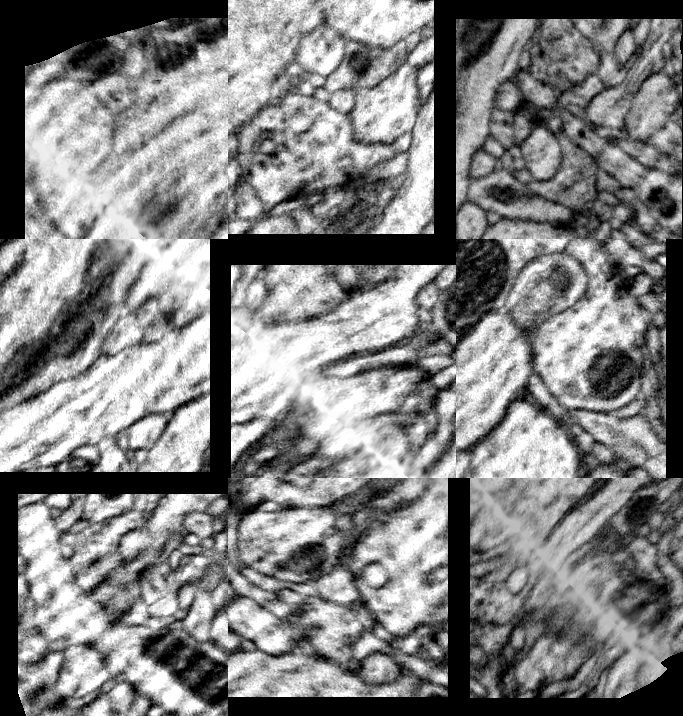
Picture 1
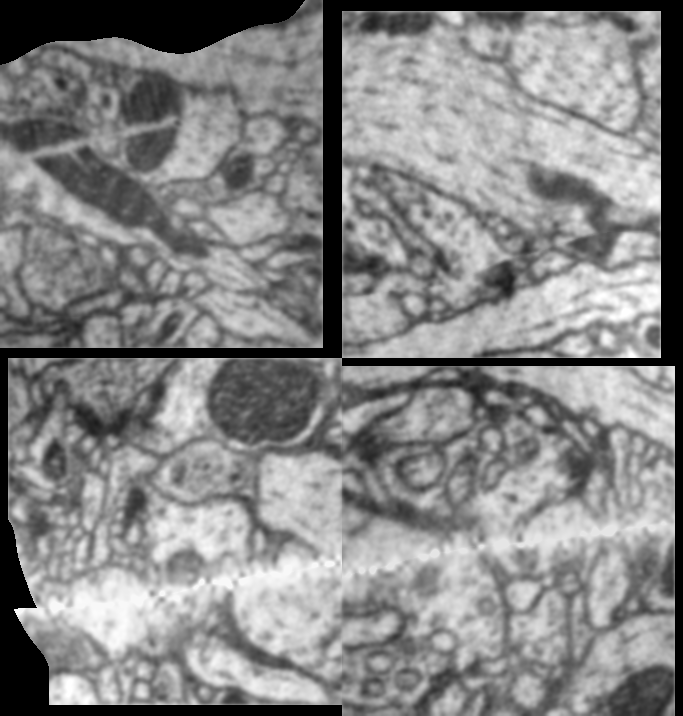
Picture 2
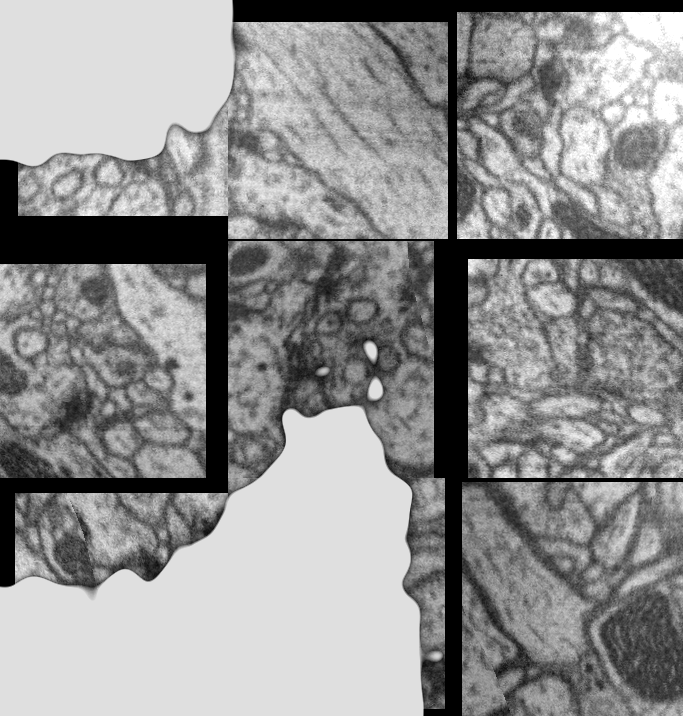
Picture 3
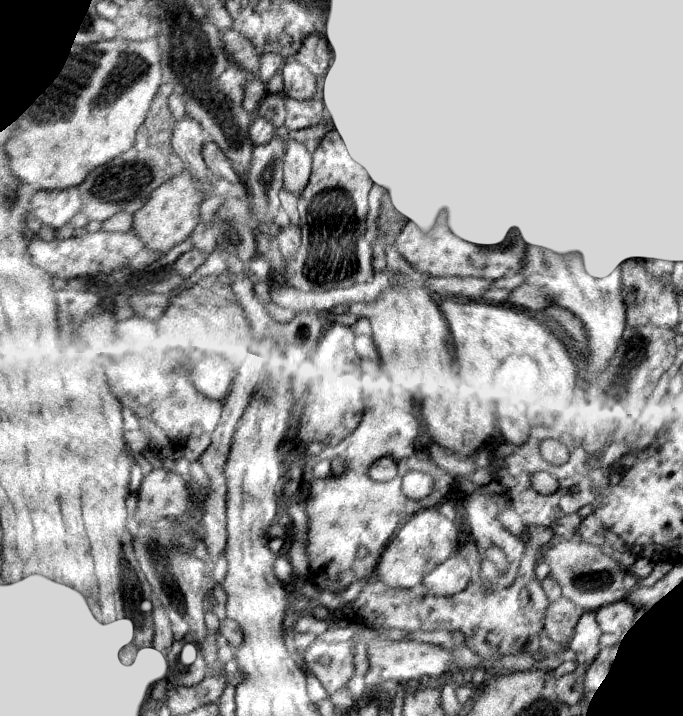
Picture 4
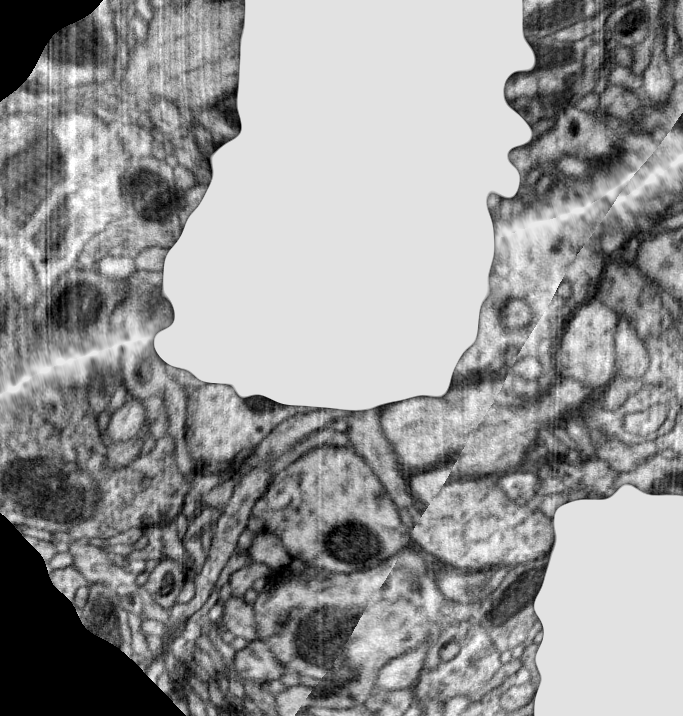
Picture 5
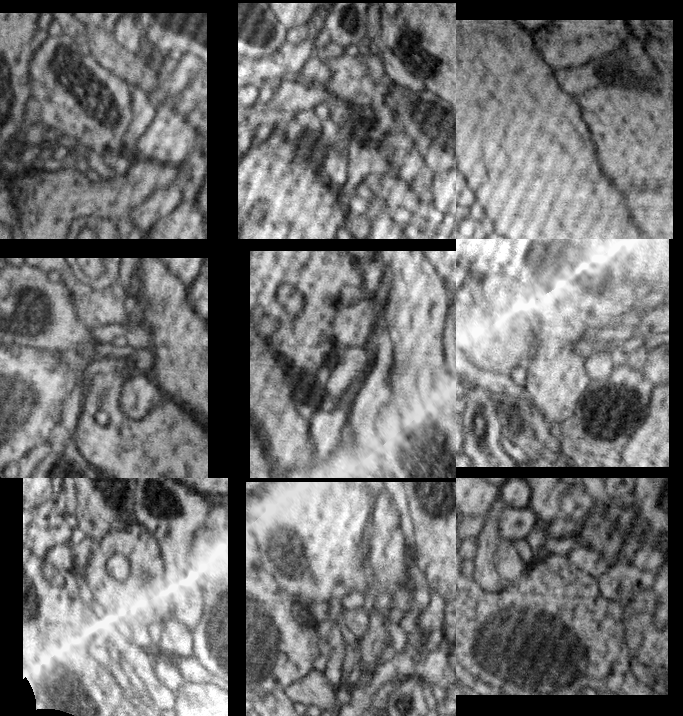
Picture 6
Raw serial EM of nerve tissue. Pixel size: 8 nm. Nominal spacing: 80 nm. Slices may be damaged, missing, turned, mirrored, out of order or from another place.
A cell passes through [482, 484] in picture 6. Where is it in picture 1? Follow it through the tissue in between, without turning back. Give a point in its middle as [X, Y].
[472, 220]

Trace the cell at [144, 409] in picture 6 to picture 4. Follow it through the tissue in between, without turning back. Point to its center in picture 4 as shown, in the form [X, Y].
[513, 424]

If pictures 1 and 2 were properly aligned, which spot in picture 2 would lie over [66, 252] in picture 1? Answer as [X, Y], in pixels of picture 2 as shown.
[620, 174]

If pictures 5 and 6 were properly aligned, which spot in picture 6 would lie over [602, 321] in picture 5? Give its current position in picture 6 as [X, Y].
[180, 210]

